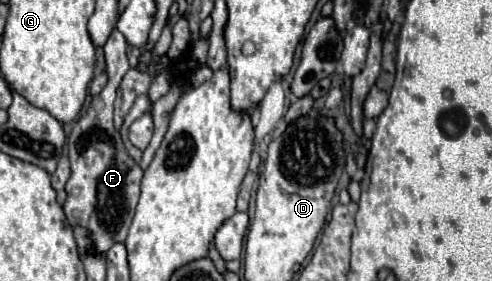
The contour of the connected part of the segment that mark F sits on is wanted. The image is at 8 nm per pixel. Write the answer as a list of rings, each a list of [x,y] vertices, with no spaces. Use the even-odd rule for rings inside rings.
[[[118,31],[110,33],[104,45],[104,55],[106,55],[108,85],[102,89],[100,95],[92,99],[86,115],[82,115],[76,121],[68,137],[68,157],[70,157],[72,173],[66,183],[68,197],[64,201],[64,213],[70,227],[76,225],[84,227],[92,241],[92,249],[98,255],[104,255],[114,243],[122,243],[126,239],[138,203],[140,181],[144,173],[140,165],[124,149],[120,133],[112,123],[116,87],[126,75],[126,71],[130,69],[126,59],[126,39],[122,33]]]

